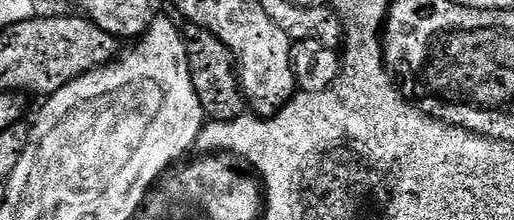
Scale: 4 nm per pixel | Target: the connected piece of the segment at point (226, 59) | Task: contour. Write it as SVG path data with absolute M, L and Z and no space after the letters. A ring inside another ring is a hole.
M187 24L182 29L185 42L185 54L189 58L189 74L193 82L193 90L201 102L201 110L208 121L233 122L248 111L249 105L243 95L243 86L239 82L239 73L235 67L235 59L221 42L209 30L196 24Z

